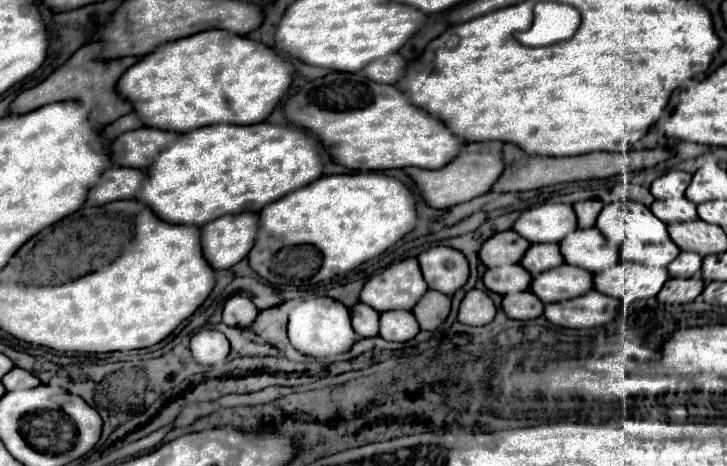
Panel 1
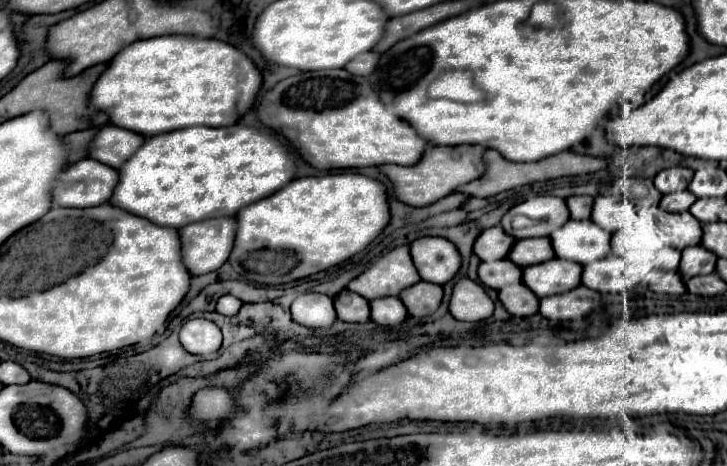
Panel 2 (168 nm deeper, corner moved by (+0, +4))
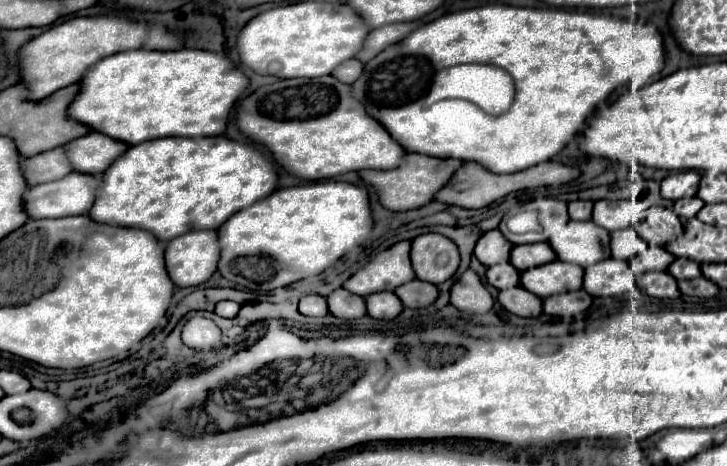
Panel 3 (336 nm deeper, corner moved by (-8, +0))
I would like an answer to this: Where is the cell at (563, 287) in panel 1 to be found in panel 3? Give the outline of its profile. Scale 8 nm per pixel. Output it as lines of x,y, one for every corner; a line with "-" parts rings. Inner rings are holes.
556,259
552,263
524,271
520,281
524,289
544,299
550,295
582,289
582,273
584,269
580,265
564,263

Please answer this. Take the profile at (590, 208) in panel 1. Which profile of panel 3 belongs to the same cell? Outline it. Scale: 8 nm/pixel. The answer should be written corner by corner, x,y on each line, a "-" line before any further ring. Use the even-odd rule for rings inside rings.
572,201
568,203
568,213
572,221
590,221
592,217
592,201

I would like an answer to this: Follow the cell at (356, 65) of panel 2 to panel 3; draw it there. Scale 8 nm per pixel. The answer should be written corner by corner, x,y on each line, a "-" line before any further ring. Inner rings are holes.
352,59
352,61
344,61
342,65
338,65
338,69
334,69
334,77
338,77
344,83
354,83
360,75
362,75
364,63
360,59

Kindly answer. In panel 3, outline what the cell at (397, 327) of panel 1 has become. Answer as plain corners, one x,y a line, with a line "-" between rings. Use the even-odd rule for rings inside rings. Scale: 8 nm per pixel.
374,293
366,297
366,309
370,317
390,321
390,319
396,319
404,311
404,305
402,301
398,301
394,293

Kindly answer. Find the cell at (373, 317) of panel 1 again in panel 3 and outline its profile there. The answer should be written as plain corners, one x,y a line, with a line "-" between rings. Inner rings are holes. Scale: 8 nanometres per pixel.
336,289
328,297
328,309
334,317
340,319
360,319
366,315
366,301
346,289

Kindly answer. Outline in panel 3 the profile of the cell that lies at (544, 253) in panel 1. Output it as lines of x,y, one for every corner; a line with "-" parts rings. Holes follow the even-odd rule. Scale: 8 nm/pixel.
532,243
532,245
516,245
510,255
510,263
522,273
526,269
546,265
556,259
554,249
548,243

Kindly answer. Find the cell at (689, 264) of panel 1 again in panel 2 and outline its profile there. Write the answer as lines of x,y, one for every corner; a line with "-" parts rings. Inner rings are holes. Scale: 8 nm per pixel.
664,247
658,255
658,263
656,267
658,269
672,269
676,271
678,269
678,257
680,257
680,251
678,249
672,249
672,247

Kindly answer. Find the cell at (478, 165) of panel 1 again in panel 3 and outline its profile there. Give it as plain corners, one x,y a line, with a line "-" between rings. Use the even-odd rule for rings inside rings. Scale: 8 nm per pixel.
408,153
404,163
398,169
392,171
374,171
366,169
360,171
362,181
374,185
378,191
380,203
390,209
390,211
410,211
410,209
420,209
434,201
434,195
450,181
450,177
462,167
464,161
460,159
438,159
430,155
418,155
418,153

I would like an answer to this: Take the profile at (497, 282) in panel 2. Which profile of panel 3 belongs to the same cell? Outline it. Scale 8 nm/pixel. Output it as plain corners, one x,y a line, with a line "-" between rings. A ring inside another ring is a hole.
500,263
500,265
492,265
486,271
486,279
492,287
496,289
506,289
506,287
516,287
520,285
518,281
520,273
510,265
510,263

